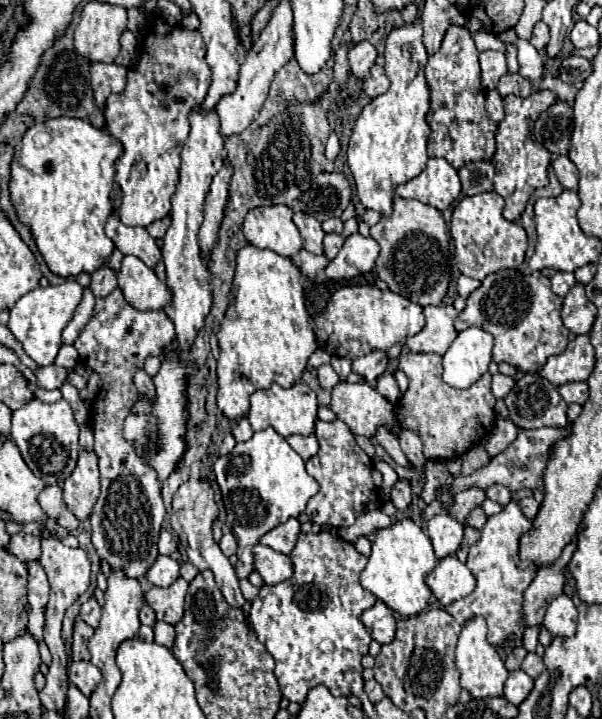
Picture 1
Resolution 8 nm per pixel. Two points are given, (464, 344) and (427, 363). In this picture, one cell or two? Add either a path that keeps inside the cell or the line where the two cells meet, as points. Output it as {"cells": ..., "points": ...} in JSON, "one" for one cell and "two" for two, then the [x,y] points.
{"cells":"two","points":[[443,355],[442,380],[448,386],[452,386],[452,388],[470,388],[474,382],[480,379],[482,374],[488,371]]}

